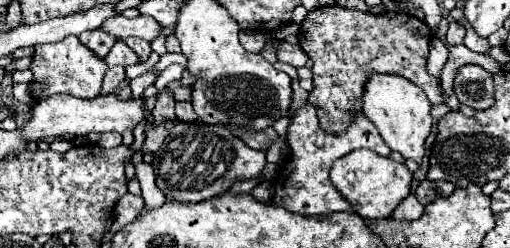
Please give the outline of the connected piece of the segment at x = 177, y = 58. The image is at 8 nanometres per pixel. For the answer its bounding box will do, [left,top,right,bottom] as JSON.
[153,52,187,74]

